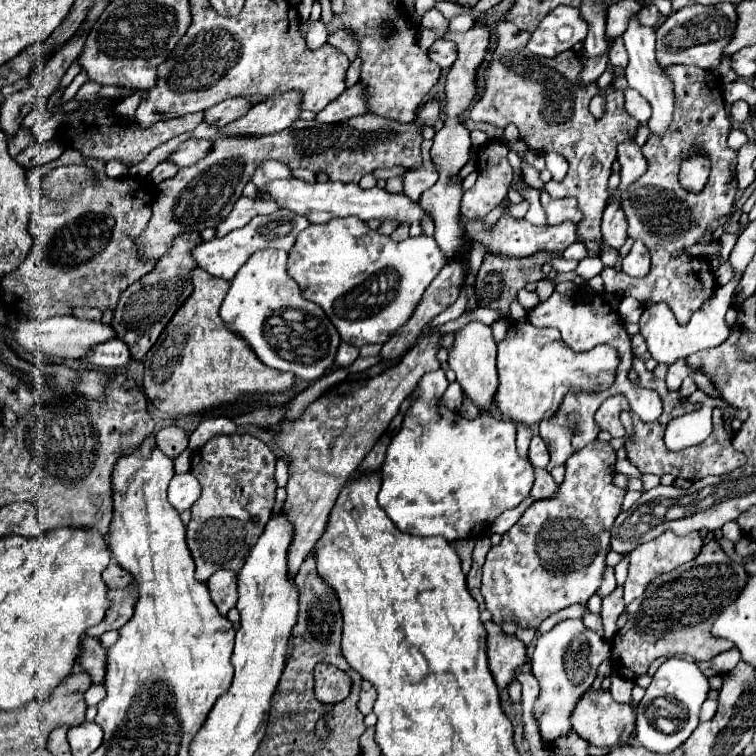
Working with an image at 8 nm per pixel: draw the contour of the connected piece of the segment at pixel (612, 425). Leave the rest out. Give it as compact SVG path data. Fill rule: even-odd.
M621 395L609 397L609 399L597 409L595 421L597 421L597 425L599 425L603 431L609 431L613 437L625 437L625 429L623 429L623 425L619 423L619 413L621 413L621 411L629 411L629 413L633 415L633 411L631 411L631 407L629 407L629 403L627 403L625 397L621 397Z

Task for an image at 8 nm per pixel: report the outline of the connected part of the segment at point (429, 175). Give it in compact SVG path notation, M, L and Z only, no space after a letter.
M425 159L425 163L419 167L419 169L413 169L413 171L407 171L403 181L405 181L405 195L409 195L409 199L413 201L419 201L421 193L429 187L435 185L437 181L437 171L433 167L433 163L429 159Z

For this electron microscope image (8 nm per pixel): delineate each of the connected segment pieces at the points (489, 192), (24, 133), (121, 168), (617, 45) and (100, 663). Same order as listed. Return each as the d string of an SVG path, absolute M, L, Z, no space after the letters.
M491 141L479 149L477 183L465 191L461 201L461 215L465 219L483 219L505 199L513 179L507 153L509 149L501 141Z
M19 129L17 135L13 139L9 139L9 155L17 155L21 153L25 147L29 147L33 143L31 131L29 129Z
M114 159L106 164L105 173L111 178L117 178L124 174L126 175L130 167L130 165L124 165L119 160Z
M617 37L609 49L609 63L613 67L623 67L623 69L625 69L625 63L629 63L629 57L627 57L627 51L625 51L621 37Z
M83 637L81 655L77 657L83 671L87 671L93 683L103 683L105 677L105 655L107 651L101 647L97 637Z

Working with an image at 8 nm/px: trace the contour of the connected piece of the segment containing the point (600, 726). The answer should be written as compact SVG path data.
M589 691L581 697L581 701L577 703L573 715L573 729L587 739L591 745L597 747L615 747L615 745L629 745L631 743L631 733L635 731L635 717L633 717L633 709L627 703L615 703L609 691Z

